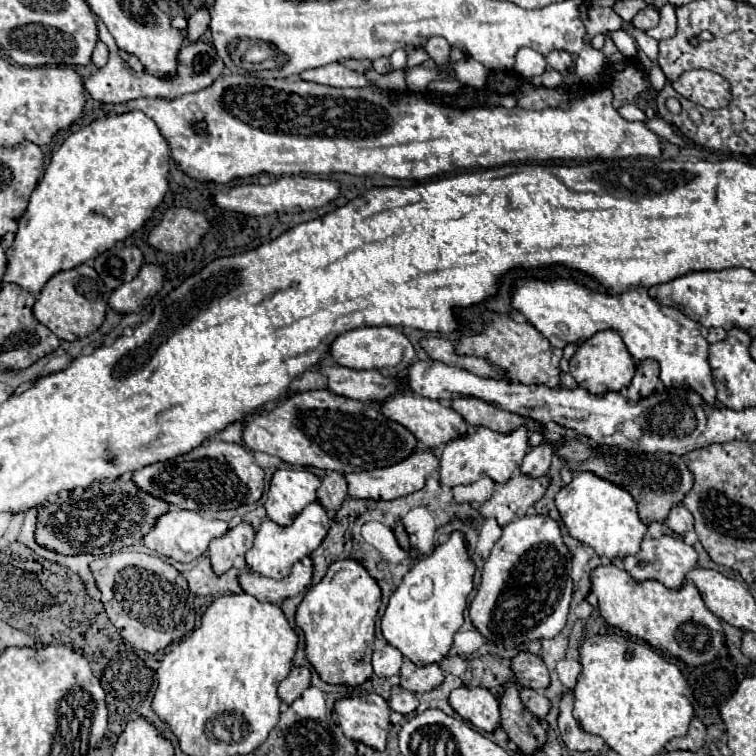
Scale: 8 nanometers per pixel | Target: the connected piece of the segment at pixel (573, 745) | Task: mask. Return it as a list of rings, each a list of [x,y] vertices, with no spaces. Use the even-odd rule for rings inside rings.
[[[565,691],[559,701],[559,717],[557,717],[559,733],[563,743],[571,751],[601,751],[605,741],[599,735],[587,733],[581,723],[573,717],[573,691]]]

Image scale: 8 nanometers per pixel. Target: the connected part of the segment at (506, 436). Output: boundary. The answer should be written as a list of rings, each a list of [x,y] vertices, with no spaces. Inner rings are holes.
[[[483,425],[473,427],[473,431],[459,435],[445,445],[441,461],[439,461],[441,483],[447,487],[455,487],[461,483],[463,485],[473,483],[473,481],[481,479],[483,475],[493,477],[495,483],[503,483],[503,481],[511,479],[513,473],[519,471],[521,461],[527,451],[529,451],[529,429],[525,425],[519,425],[511,433],[499,433],[499,431],[493,431]]]

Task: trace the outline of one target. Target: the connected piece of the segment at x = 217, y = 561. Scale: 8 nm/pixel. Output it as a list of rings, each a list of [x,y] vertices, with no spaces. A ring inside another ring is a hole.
[[[241,521],[239,525],[231,527],[225,535],[215,537],[209,543],[209,557],[215,573],[223,575],[225,571],[229,571],[233,567],[233,561],[239,555],[245,555],[247,549],[251,549],[253,539],[255,539],[255,529],[247,521]]]

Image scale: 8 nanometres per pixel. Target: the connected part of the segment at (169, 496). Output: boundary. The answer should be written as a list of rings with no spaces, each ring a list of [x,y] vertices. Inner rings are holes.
[[[207,439],[191,453],[135,471],[133,483],[141,491],[163,499],[173,509],[221,511],[257,503],[263,495],[263,469],[255,465],[251,451],[247,451],[243,445]]]

